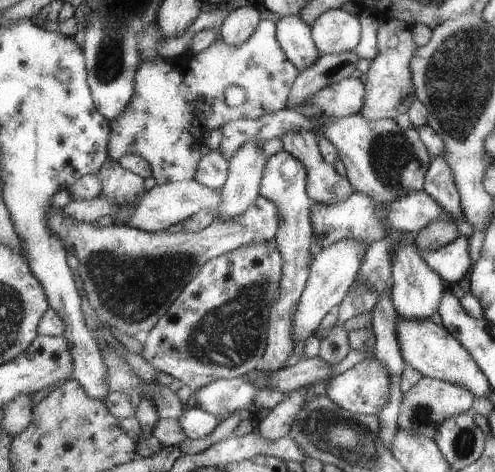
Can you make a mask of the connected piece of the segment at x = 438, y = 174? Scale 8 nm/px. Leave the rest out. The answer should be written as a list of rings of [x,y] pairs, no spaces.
[[[442,157],[434,158],[427,172],[423,191],[441,204],[452,221],[467,221],[462,196],[454,180],[454,170]]]

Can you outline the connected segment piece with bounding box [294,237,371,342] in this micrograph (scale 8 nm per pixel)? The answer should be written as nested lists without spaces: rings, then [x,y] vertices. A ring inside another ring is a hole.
[[[348,237],[334,243],[331,247],[320,248],[320,251],[315,253],[311,275],[295,314],[294,336],[296,342],[301,339],[306,341],[310,336],[314,336],[315,330],[321,326],[325,316],[335,306],[343,303],[345,296],[358,280],[361,266],[370,246],[360,239]]]

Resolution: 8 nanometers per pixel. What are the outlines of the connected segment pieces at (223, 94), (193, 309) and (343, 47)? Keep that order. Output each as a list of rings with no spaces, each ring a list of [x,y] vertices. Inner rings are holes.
[[[263,20],[255,34],[243,45],[229,45],[219,38],[210,48],[197,55],[185,52],[172,60],[158,57],[156,60],[143,61],[137,72],[134,98],[120,119],[112,123],[110,159],[120,161],[127,154],[143,156],[151,162],[154,169],[152,176],[158,185],[196,179],[201,161],[197,144],[201,144],[201,140],[205,142],[203,136],[209,134],[209,128],[201,122],[211,116],[207,124],[211,124],[211,129],[221,129],[226,123],[240,117],[259,119],[281,111],[286,108],[291,90],[300,74],[283,51],[278,40],[278,24],[273,20]],[[230,89],[242,93],[244,99],[241,106],[227,102],[227,90]]]
[[[275,240],[255,242],[212,259],[148,333],[142,358],[156,372],[181,380],[193,391],[220,379],[233,379],[255,372],[266,354],[267,328],[271,321],[271,308],[278,300],[282,269],[282,254],[276,248]]]
[[[347,10],[325,12],[312,26],[312,38],[320,55],[355,51],[361,40],[361,20]]]

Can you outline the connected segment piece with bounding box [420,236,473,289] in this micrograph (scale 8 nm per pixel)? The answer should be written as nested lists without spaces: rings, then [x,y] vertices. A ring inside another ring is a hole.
[[[460,236],[453,243],[440,247],[437,251],[426,249],[420,250],[420,252],[423,260],[453,289],[455,289],[459,280],[467,276],[471,267],[473,268],[467,236]]]

